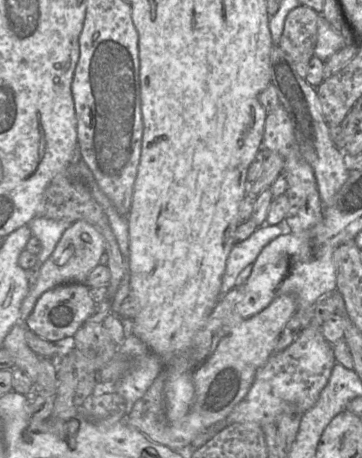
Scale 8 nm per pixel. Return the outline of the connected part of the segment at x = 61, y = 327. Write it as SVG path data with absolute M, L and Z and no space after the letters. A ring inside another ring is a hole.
M65 283L44 292L37 300L25 326L39 337L53 343L72 341L72 337L93 314L96 303L90 296L90 288L83 283Z

